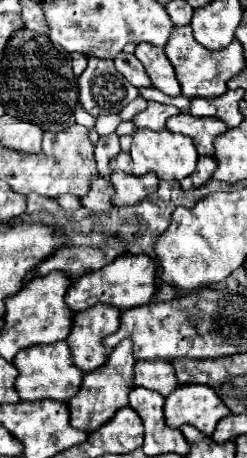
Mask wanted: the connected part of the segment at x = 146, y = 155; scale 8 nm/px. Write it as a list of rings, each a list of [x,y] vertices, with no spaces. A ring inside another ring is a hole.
[[[141,128],[134,133],[130,155],[136,176],[142,176],[146,172],[154,172],[160,180],[182,180],[194,172],[198,152],[196,152],[192,140],[188,140],[188,136],[170,132],[166,128],[160,131]],[[174,160],[178,160],[178,162],[174,162]]]

